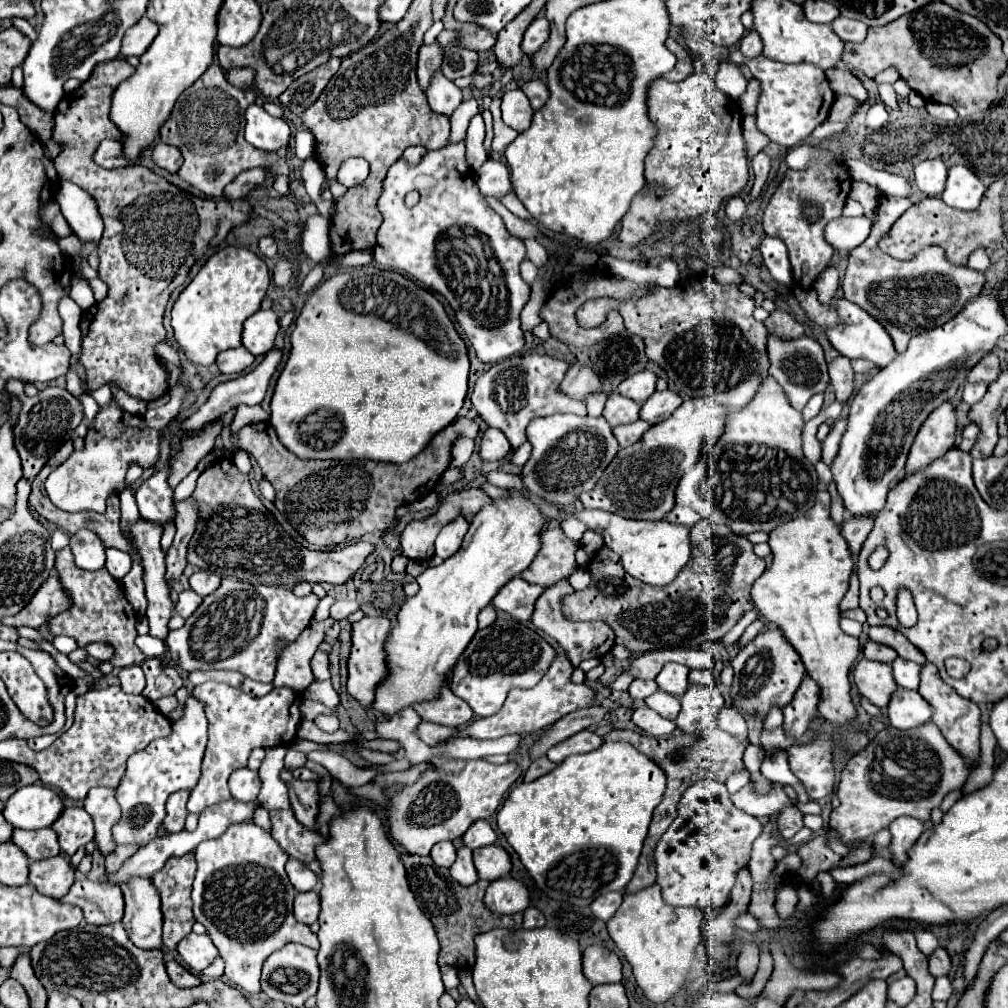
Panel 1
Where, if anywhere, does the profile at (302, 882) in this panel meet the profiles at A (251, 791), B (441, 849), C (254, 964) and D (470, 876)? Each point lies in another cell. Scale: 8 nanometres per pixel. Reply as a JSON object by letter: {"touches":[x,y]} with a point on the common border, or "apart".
{"A":"apart","B":"apart","C":{"touches":[288,877]},"D":"apart"}

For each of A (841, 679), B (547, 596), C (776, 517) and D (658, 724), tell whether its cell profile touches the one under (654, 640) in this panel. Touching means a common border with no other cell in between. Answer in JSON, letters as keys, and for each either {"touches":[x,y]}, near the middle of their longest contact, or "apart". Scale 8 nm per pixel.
{"A":{"touches":[751,588]},"B":{"touches":[585,621]},"C":{"touches":[737,534]},"D":"apart"}

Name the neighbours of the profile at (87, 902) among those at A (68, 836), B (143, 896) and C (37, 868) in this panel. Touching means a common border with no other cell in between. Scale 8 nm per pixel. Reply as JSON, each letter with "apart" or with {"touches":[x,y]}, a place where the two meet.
{"A":"apart","B":{"touches":[123,901]},"C":{"touches":[69,890]}}

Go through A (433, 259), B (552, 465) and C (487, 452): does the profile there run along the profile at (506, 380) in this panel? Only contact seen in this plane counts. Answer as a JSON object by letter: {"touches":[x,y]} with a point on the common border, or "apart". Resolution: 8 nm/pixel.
{"A":{"touches":[506,358]},"B":{"touches":[548,415]},"C":{"touches":[504,436]}}

